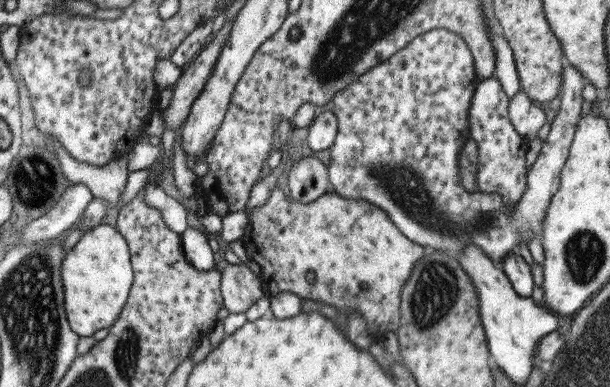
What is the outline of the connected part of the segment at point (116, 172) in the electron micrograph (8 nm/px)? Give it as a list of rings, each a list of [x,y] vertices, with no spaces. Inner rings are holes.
[[[44,136],[43,143],[53,148],[59,157],[64,175],[74,184],[83,183],[90,188],[93,197],[108,200],[110,208],[119,208],[122,190],[128,180],[128,159],[119,157],[102,167],[76,160],[68,154],[67,149],[58,142]]]

